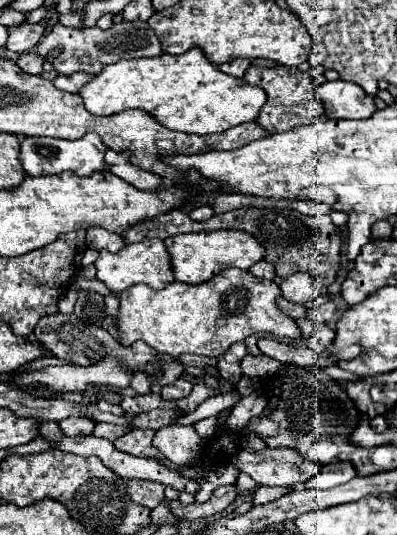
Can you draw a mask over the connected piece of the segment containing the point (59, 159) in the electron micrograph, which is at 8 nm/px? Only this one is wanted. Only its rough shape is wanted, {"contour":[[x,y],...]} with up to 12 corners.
{"contour":[[97,133],[81,139],[27,137],[21,163],[31,177],[107,171]]}

